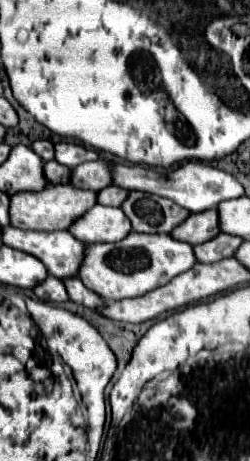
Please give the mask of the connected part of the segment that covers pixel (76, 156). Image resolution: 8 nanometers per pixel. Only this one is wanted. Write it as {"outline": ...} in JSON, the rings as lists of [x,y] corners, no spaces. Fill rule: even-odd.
{"outline":[[[59,142],[55,144],[55,160],[63,166],[69,166],[69,168],[75,168],[83,162],[89,162],[89,160],[97,160],[99,154],[91,148],[85,148],[81,144],[73,144],[73,142]]]}

